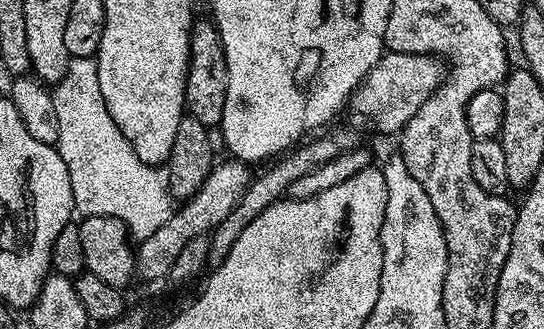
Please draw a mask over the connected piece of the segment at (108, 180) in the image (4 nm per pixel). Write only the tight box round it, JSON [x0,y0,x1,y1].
[51,57,174,240]

